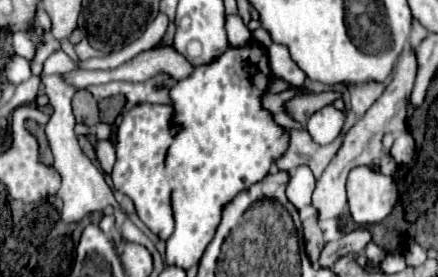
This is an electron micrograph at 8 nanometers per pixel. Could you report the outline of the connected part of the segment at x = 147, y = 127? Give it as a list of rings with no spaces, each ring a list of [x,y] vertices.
[[[138,104],[124,114],[118,126],[116,164],[112,170],[114,188],[130,196],[140,220],[160,240],[166,240],[174,232],[174,216],[170,208],[170,180],[164,172],[166,144],[170,144],[170,106]]]

